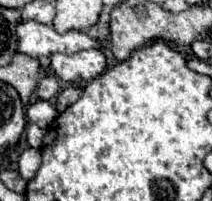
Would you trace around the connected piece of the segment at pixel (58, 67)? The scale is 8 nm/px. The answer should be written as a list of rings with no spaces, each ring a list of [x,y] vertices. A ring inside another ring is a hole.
[[[88,49],[74,55],[62,55],[52,53],[50,55],[50,67],[62,81],[70,83],[84,83],[104,73],[106,69],[106,57],[100,49]]]

